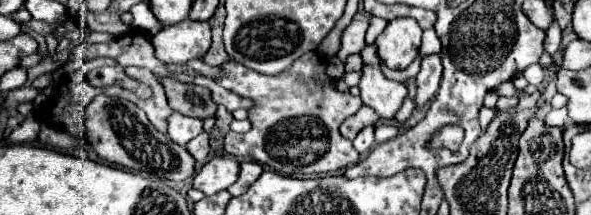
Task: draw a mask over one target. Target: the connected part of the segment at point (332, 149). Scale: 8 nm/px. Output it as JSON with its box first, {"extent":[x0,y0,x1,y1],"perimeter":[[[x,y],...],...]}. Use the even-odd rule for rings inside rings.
{"extent":[217,51,363,177],"perimeter":[[[313,51],[305,53],[297,59],[289,69],[279,75],[261,75],[257,71],[249,71],[241,67],[241,63],[225,63],[225,77],[217,83],[229,91],[235,91],[241,97],[249,97],[255,101],[255,107],[249,111],[251,131],[243,135],[227,135],[225,137],[225,153],[233,157],[253,159],[263,165],[273,165],[277,173],[285,177],[297,175],[323,175],[333,173],[343,167],[357,163],[359,153],[355,151],[349,139],[343,139],[339,133],[339,125],[363,105],[359,97],[351,93],[339,93],[335,81],[325,73],[325,61]],[[317,165],[317,167],[303,167]]]}

